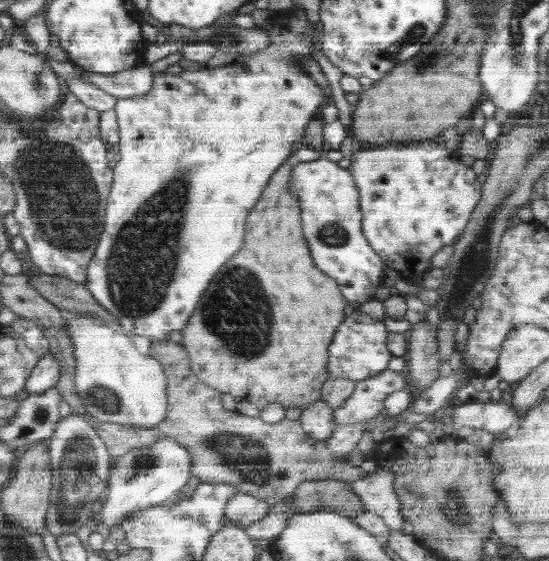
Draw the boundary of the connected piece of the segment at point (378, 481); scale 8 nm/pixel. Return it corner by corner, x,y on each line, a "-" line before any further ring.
379,468
359,481
347,481
363,503
364,511
377,514
391,530
402,531
404,519
394,490
392,469

